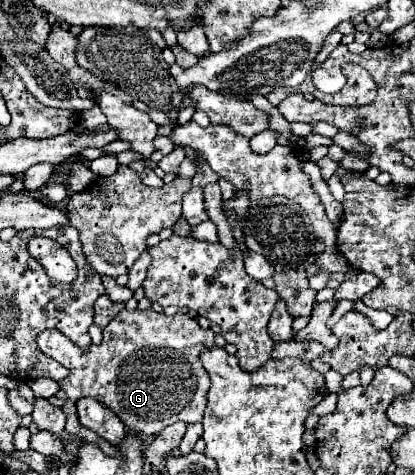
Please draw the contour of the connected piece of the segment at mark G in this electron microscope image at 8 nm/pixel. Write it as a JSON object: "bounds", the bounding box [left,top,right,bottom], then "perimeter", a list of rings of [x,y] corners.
{"bounds":[37,308,215,436],"perimeter":[[[149,308],[149,310],[131,310],[131,312],[121,310],[103,330],[103,342],[99,346],[93,344],[85,352],[57,330],[41,332],[37,338],[37,344],[53,360],[69,368],[71,374],[59,382],[61,390],[67,394],[69,400],[77,402],[85,396],[91,396],[99,400],[101,404],[109,406],[109,410],[121,418],[121,422],[127,426],[129,432],[155,436],[163,428],[175,422],[185,422],[185,424],[201,422],[203,410],[207,404],[207,390],[211,382],[209,382],[209,374],[205,372],[199,360],[199,354],[205,348],[213,348],[213,338],[215,338],[215,332],[211,328],[207,330],[201,328],[197,320],[191,318],[189,314],[177,312],[175,316],[165,316]]]}

